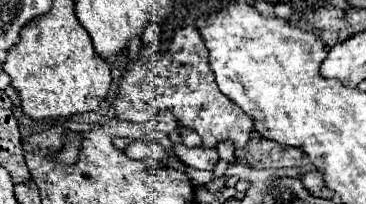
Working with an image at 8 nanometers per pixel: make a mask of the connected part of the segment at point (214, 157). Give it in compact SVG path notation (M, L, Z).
M174 145L174 155L194 169L214 169L218 163L218 151L216 149L204 149L204 147L186 147L186 145Z

